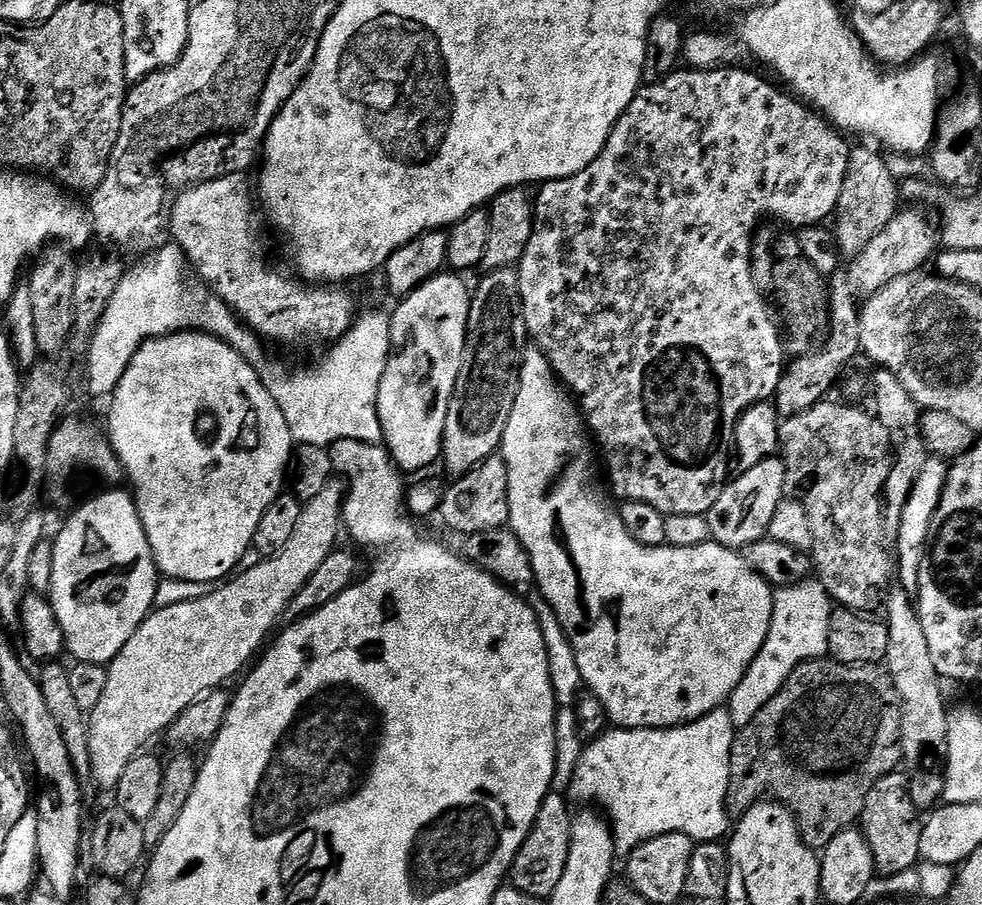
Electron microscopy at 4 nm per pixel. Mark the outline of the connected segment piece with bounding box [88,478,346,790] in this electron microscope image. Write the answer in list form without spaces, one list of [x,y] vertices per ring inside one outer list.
[[[333,478],[322,490],[322,494],[318,494],[318,498],[304,504],[302,518],[298,518],[298,527],[294,530],[293,537],[290,542],[286,542],[286,546],[282,546],[282,550],[278,550],[278,554],[263,557],[258,566],[254,566],[254,570],[237,571],[231,579],[217,586],[214,594],[178,602],[174,606],[156,608],[148,613],[130,642],[126,642],[126,646],[122,646],[111,664],[107,665],[106,694],[102,694],[102,702],[98,702],[98,706],[94,706],[88,716],[91,779],[96,780],[98,787],[115,789],[118,778],[122,778],[122,770],[126,770],[133,758],[147,749],[144,747],[159,732],[160,735],[167,733],[174,721],[191,704],[207,696],[209,692],[217,691],[227,680],[234,679],[236,675],[239,677],[253,663],[254,657],[273,635],[272,627],[279,622],[280,615],[283,617],[287,613],[298,590],[306,586],[310,574],[314,574],[314,570],[318,570],[318,566],[322,566],[322,562],[326,562],[326,558],[330,558],[337,547],[336,539],[340,532],[342,536],[345,499],[345,485],[340,485],[339,479]]]

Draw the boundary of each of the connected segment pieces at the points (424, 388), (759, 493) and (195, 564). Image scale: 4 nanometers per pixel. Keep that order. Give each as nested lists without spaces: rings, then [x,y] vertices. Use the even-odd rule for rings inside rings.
[[[441,274],[430,278],[422,286],[418,286],[418,290],[414,290],[408,296],[403,297],[399,301],[400,304],[396,308],[396,313],[390,316],[390,324],[392,320],[392,340],[390,339],[390,355],[388,357],[388,365],[382,374],[382,382],[378,390],[378,418],[380,419],[380,430],[382,433],[383,443],[389,452],[392,453],[392,459],[396,462],[396,467],[401,473],[420,472],[423,468],[428,468],[432,463],[441,459],[444,450],[444,431],[446,430],[446,418],[450,410],[450,402],[452,395],[456,389],[458,382],[458,374],[462,370],[462,354],[464,353],[464,343],[466,342],[466,334],[468,333],[468,315],[470,314],[470,306],[472,305],[472,296],[470,288],[467,288],[460,280],[461,277],[456,274]]]
[[[780,458],[758,462],[754,470],[746,470],[746,474],[729,479],[721,488],[714,506],[710,506],[708,511],[712,540],[724,548],[743,550],[754,542],[765,539],[770,518],[774,518],[774,510],[778,510],[778,502],[785,499],[785,496],[786,473],[784,461]]]
[[[185,330],[172,332],[169,336],[155,336],[140,347],[138,354],[134,354],[130,366],[126,366],[126,374],[122,374],[122,382],[118,382],[115,392],[110,397],[110,403],[112,409],[108,412],[106,435],[122,462],[127,479],[132,479],[132,484],[136,487],[136,508],[140,511],[140,521],[146,530],[146,538],[150,542],[157,569],[167,579],[186,582],[216,584],[231,577],[240,568],[242,557],[252,548],[252,539],[258,530],[258,522],[262,522],[262,514],[266,514],[266,510],[270,510],[270,502],[274,502],[285,491],[286,477],[290,472],[294,451],[294,441],[286,426],[286,418],[282,418],[278,402],[270,398],[270,390],[262,386],[254,366],[250,366],[250,362],[242,358],[237,348],[209,332]]]

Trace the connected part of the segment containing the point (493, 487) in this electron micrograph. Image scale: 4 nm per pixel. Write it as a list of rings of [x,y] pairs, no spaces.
[[[503,455],[486,458],[477,468],[470,470],[470,474],[453,479],[451,483],[445,487],[438,509],[438,516],[444,519],[446,527],[470,537],[476,532],[502,528],[509,523],[508,467]]]

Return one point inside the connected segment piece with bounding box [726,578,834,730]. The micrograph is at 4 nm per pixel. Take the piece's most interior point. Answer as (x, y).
(799, 631)

